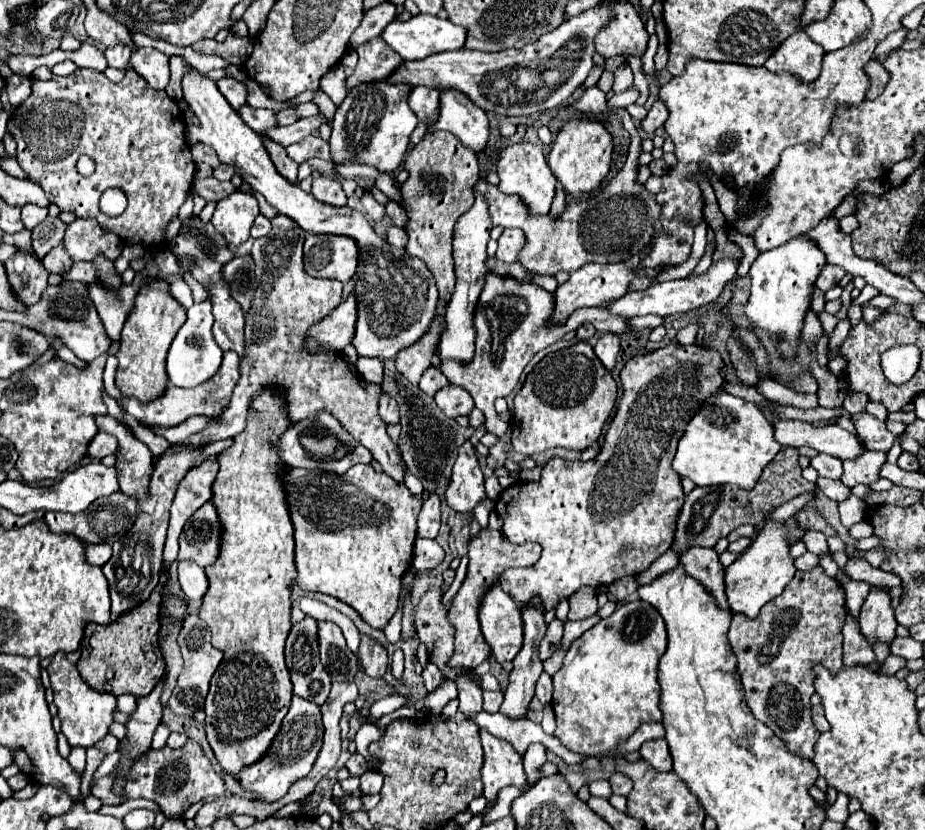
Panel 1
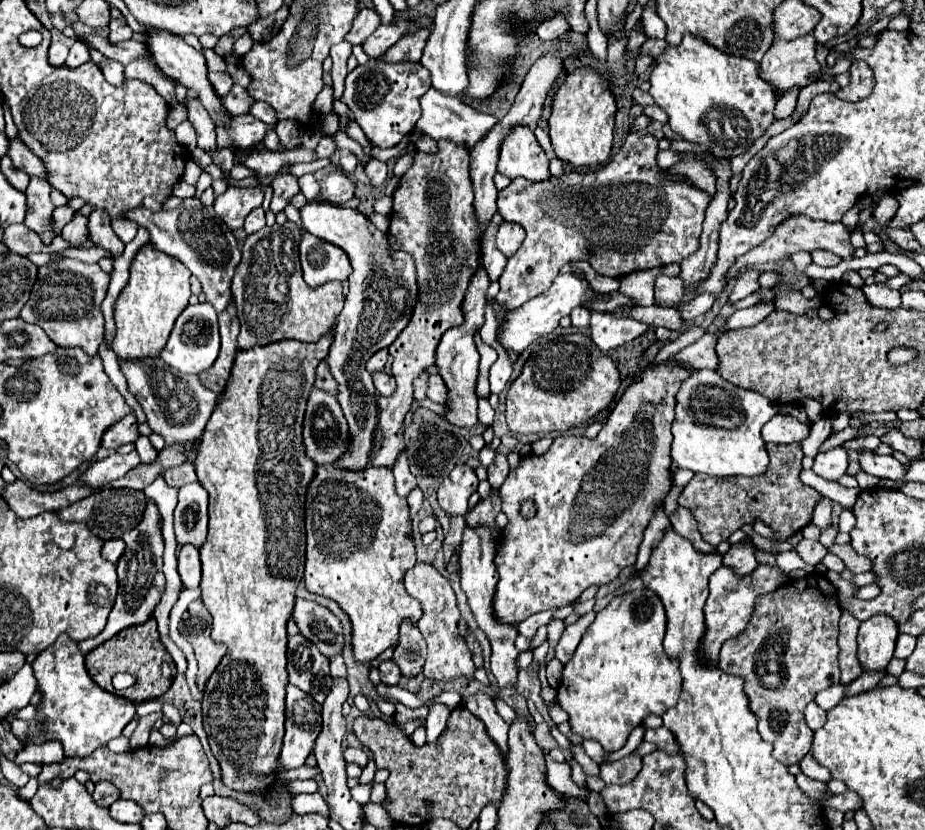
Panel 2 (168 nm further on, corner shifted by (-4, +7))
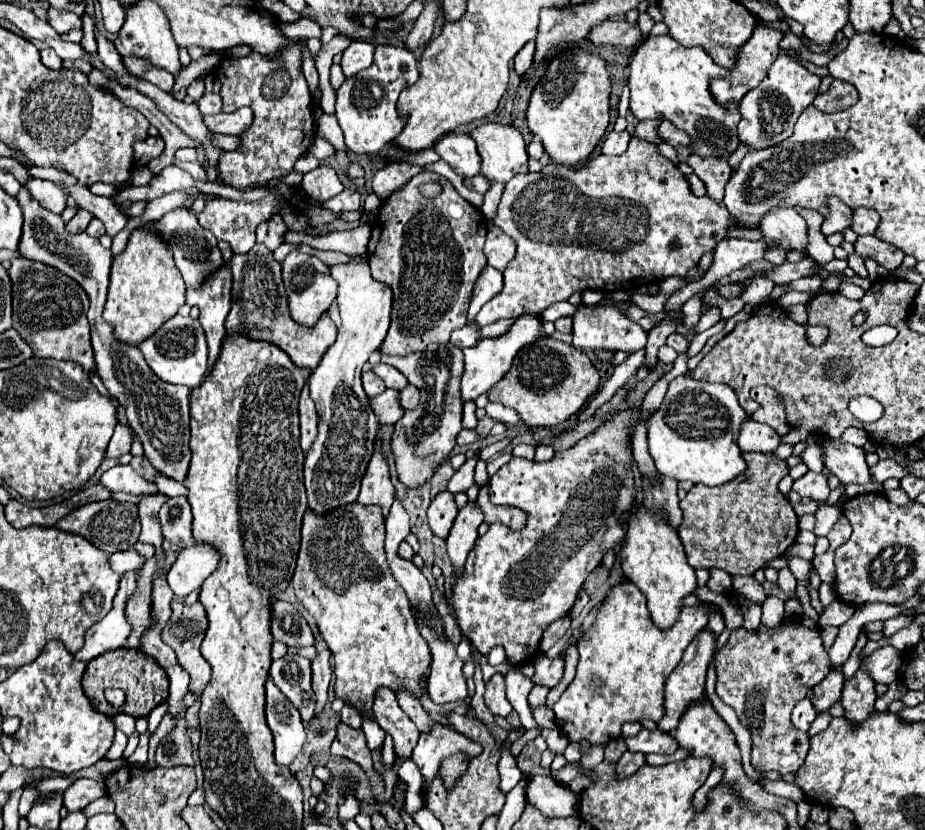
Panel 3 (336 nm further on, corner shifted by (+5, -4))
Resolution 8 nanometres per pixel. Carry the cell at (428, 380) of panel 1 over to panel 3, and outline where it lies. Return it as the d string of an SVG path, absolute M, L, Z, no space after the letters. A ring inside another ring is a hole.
M385 390L377 398L373 398L371 408L379 416L381 424L395 424L405 414L403 406L399 404L399 392L397 390Z

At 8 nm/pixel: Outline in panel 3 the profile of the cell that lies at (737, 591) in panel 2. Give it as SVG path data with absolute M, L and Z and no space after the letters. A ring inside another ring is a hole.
M709 628L703 630L701 634L697 634L697 638L687 646L681 664L673 670L673 674L665 682L665 716L661 718L661 722L657 722L659 730L663 730L663 732L673 730L677 726L677 720L689 706L689 702L693 702L705 694L705 676L707 676L707 668L713 658L715 646L717 646L717 636Z

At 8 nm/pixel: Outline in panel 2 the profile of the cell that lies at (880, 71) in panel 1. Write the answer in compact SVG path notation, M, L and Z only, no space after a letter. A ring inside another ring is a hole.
M854 61L850 67L850 83L846 87L840 87L834 95L844 101L858 101L868 97L872 87L874 87L874 77L870 67L866 67L866 63L862 61Z

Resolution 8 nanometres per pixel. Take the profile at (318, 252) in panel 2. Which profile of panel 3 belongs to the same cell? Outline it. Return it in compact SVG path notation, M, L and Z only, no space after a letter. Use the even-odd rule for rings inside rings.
M297 250L289 252L283 262L283 282L289 294L291 318L303 326L313 326L337 296L337 282L333 282L329 268L319 258L301 254Z

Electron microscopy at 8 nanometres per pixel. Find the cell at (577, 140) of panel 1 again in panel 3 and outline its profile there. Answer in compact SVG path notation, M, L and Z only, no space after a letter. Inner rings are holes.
M563 50L551 62L543 80L535 86L529 100L529 130L543 142L553 162L577 168L587 162L609 126L609 92L611 82L605 60L585 50Z

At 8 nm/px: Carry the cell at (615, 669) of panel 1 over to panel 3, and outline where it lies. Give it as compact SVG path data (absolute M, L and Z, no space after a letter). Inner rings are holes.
M629 582L613 586L599 608L595 624L579 642L577 674L553 706L557 726L571 742L589 740L591 744L605 746L621 736L623 722L641 722L645 718L659 722L665 716L665 680L681 662L689 642L705 626L705 610L685 606L677 624L661 632L651 622L645 594L637 586Z

